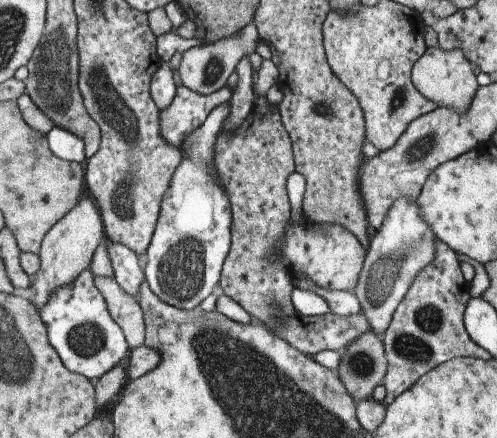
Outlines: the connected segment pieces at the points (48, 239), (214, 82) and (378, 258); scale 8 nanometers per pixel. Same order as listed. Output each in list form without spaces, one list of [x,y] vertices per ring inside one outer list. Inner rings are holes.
[[[92,196],[77,201],[76,206],[70,210],[58,223],[48,230],[40,248],[40,270],[34,274],[31,286],[34,288],[33,305],[39,310],[50,300],[56,288],[70,284],[80,276],[80,272],[90,267],[96,248],[105,240],[104,222],[100,208]]]
[[[254,20],[237,32],[207,45],[196,46],[182,53],[180,71],[184,86],[200,95],[209,95],[227,85],[230,75],[236,70],[240,60],[256,50],[259,36]]]
[[[402,196],[392,204],[380,230],[374,234],[370,248],[366,249],[364,266],[352,291],[360,300],[361,312],[364,312],[370,329],[376,334],[384,335],[398,304],[414,284],[416,276],[432,264],[436,256],[436,240],[438,236],[432,226],[422,220],[418,200],[408,200]]]

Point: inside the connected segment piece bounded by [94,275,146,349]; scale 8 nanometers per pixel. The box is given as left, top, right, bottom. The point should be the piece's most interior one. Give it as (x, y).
(125, 310)

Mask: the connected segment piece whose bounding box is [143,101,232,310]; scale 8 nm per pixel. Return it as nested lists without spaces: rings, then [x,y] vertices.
[[[224,102],[216,106],[207,116],[204,124],[196,128],[190,136],[180,146],[182,152],[182,162],[176,168],[172,180],[164,199],[161,203],[158,222],[152,236],[152,240],[146,250],[146,266],[144,266],[144,275],[150,290],[166,304],[176,307],[180,310],[194,310],[204,302],[204,300],[213,292],[214,286],[220,283],[221,271],[224,260],[228,256],[231,248],[231,212],[228,196],[224,188],[216,180],[214,172],[214,144],[219,138],[219,133],[230,114],[230,102]]]

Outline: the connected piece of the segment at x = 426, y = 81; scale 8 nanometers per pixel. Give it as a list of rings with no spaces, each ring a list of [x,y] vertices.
[[[440,46],[427,47],[426,52],[412,67],[411,76],[414,88],[424,98],[432,100],[439,108],[452,108],[460,114],[464,114],[470,108],[479,86],[476,74],[472,70],[472,62],[460,48],[442,50]]]

